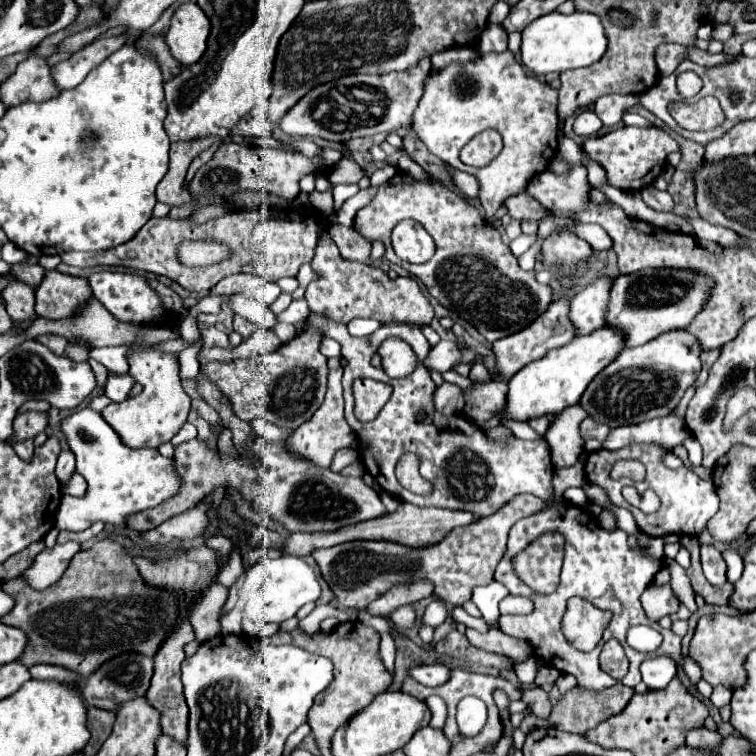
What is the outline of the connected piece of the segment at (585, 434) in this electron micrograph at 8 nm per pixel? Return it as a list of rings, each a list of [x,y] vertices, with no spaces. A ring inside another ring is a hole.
[[[587,417],[587,419],[583,419],[583,421],[581,421],[581,427],[579,427],[579,431],[581,431],[581,437],[583,437],[583,441],[589,441],[589,439],[603,441],[603,439],[607,437],[607,433],[611,431],[611,427],[607,427],[607,425],[601,425],[601,423],[597,423],[597,421],[591,421],[591,419]]]

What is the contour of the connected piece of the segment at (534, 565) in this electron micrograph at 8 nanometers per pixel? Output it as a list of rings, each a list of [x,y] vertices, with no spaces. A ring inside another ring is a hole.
[[[547,531],[529,543],[511,559],[517,577],[531,585],[535,593],[549,595],[559,587],[559,573],[563,565],[565,537],[559,531]]]

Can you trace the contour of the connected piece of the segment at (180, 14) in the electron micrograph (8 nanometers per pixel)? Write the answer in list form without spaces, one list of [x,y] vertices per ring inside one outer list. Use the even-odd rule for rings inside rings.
[[[195,3],[179,5],[171,15],[171,25],[165,33],[165,43],[169,45],[171,55],[183,65],[199,61],[207,47],[209,27],[207,17]]]

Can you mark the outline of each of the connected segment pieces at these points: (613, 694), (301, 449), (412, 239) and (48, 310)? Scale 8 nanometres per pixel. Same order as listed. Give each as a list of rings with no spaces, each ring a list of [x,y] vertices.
[[[617,683],[617,685],[609,687],[609,689],[605,689],[603,693],[587,693],[585,689],[575,687],[567,695],[561,697],[561,701],[553,707],[553,713],[551,713],[549,719],[537,719],[535,715],[529,715],[529,717],[525,717],[521,721],[521,727],[519,729],[523,729],[525,733],[529,733],[535,727],[553,727],[555,725],[557,729],[563,729],[563,731],[571,731],[571,733],[579,733],[581,735],[587,729],[599,725],[601,721],[605,721],[605,719],[621,713],[625,709],[625,705],[629,703],[631,697],[633,697],[633,689],[627,687],[627,685],[623,685],[623,683]]]
[[[339,357],[329,359],[329,381],[327,381],[327,395],[323,405],[313,413],[313,417],[305,423],[301,423],[293,435],[287,439],[287,449],[295,457],[303,457],[311,461],[317,467],[329,467],[333,453],[341,447],[349,447],[351,441],[355,439],[355,431],[349,427],[349,423],[343,417],[343,387],[341,387],[341,377],[343,377],[343,365]]]
[[[403,219],[397,223],[391,241],[397,257],[414,264],[427,262],[436,249],[433,238],[413,219]]]
[[[47,271],[43,283],[35,291],[35,311],[49,321],[61,321],[77,315],[83,305],[93,297],[87,279]]]

